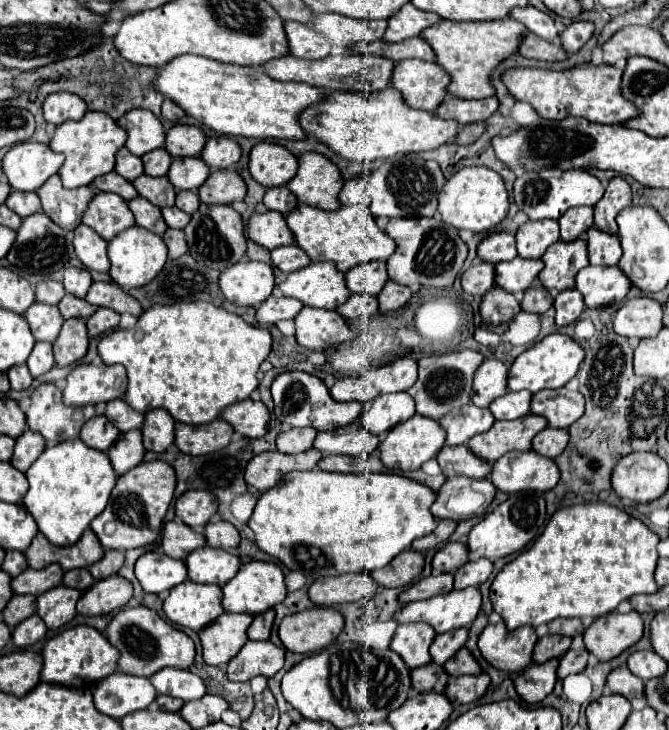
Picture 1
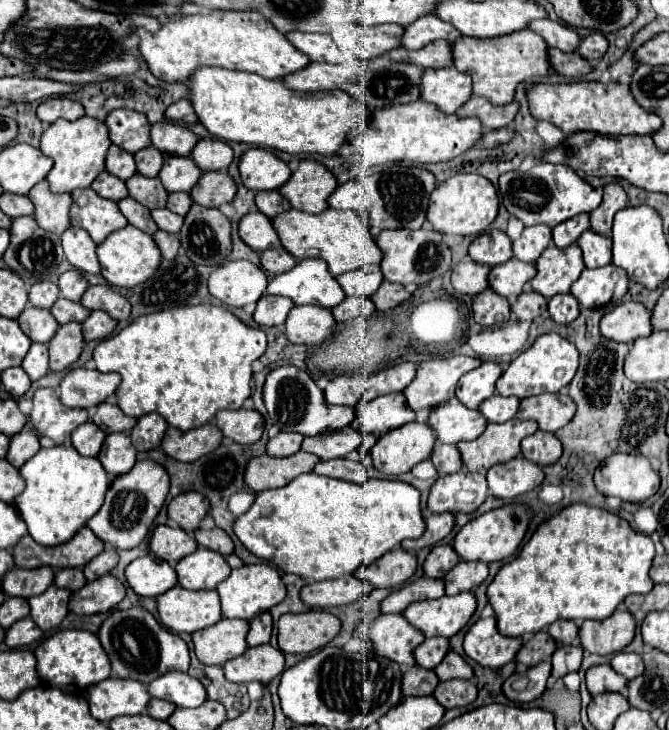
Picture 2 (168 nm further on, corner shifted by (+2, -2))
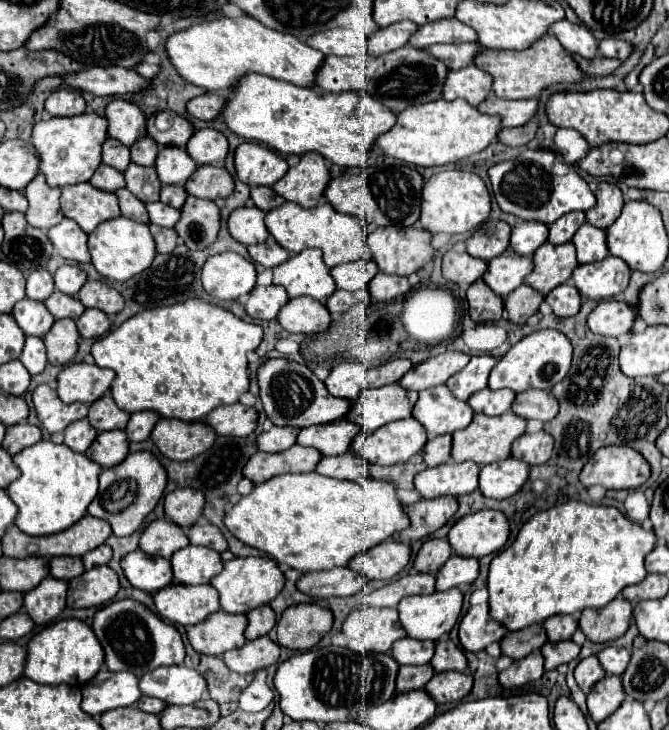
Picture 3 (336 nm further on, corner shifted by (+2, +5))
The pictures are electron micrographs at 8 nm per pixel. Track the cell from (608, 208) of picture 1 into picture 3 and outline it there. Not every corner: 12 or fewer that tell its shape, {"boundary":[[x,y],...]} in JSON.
{"boundary":[[600,182],[586,220],[612,226],[624,206],[622,190]]}

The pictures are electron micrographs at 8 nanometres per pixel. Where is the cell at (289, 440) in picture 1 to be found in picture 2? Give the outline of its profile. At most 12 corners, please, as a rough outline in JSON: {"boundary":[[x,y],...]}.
{"boundary":[[278,433],[266,445],[272,457],[300,451],[300,433]]}

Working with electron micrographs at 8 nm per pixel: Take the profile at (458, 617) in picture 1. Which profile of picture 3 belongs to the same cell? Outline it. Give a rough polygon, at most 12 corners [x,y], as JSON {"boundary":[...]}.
{"boundary":[[460,588],[398,604],[410,638],[438,640],[458,622]]}

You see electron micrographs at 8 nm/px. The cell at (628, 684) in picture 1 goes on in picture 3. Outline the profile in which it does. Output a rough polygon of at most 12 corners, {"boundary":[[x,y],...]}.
{"boundary":[[596,656],[580,660],[574,678],[584,694],[606,672]]}

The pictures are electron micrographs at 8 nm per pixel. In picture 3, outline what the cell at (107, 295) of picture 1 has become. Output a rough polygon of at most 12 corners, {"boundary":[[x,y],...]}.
{"boundary":[[98,280],[78,292],[86,308],[118,314],[122,294]]}

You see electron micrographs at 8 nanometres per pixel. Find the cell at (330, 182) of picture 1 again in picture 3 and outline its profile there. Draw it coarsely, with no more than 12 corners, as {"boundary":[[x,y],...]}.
{"boundary":[[308,152],[272,188],[304,208],[320,204],[330,172]]}

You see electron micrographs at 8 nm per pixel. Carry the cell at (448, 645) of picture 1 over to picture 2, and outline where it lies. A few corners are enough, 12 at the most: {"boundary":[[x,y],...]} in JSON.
{"boundary":[[432,637],[414,649],[424,669],[434,669],[448,653],[448,639]]}

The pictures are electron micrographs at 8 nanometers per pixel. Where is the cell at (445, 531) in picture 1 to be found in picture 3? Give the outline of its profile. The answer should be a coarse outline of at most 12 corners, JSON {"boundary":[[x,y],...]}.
{"boundary":[[456,498],[404,506],[410,528],[394,540],[420,540],[442,528],[458,510]]}

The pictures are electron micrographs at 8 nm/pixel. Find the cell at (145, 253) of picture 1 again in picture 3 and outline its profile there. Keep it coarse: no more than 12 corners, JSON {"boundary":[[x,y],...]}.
{"boundary":[[106,220],[88,238],[94,268],[124,282],[154,256],[146,224]]}

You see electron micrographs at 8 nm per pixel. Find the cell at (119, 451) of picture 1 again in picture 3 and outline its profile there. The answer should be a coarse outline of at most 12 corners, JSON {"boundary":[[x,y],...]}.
{"boundary":[[124,430],[98,432],[86,456],[112,468],[128,456]]}

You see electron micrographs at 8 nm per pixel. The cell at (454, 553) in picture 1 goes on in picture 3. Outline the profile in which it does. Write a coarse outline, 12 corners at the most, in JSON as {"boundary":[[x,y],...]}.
{"boundary":[[426,540],[414,560],[418,572],[438,574],[452,556],[448,540]]}

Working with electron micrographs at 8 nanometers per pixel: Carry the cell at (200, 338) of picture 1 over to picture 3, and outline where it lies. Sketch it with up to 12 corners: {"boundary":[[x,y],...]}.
{"boundary":[[186,300],[92,346],[126,412],[194,422],[248,390],[262,326]]}

